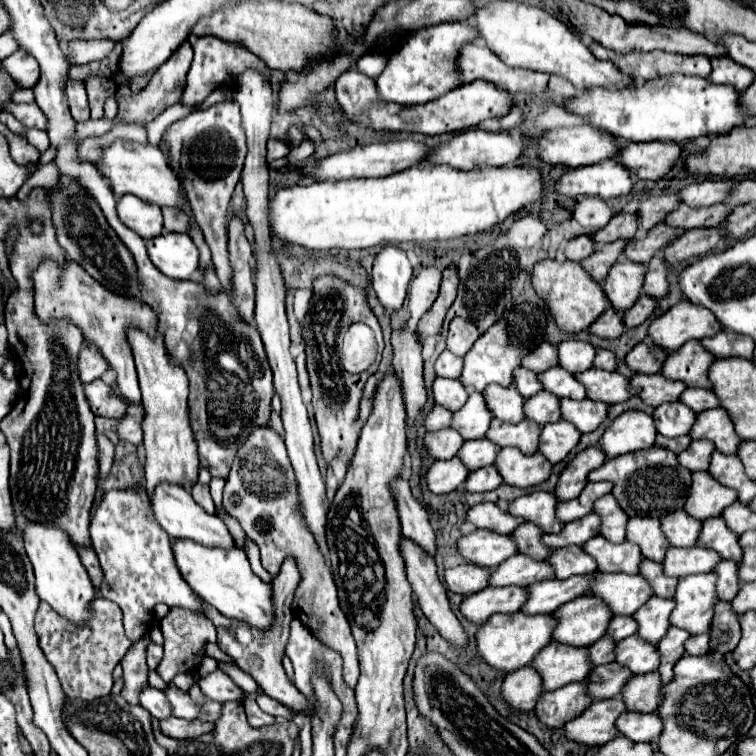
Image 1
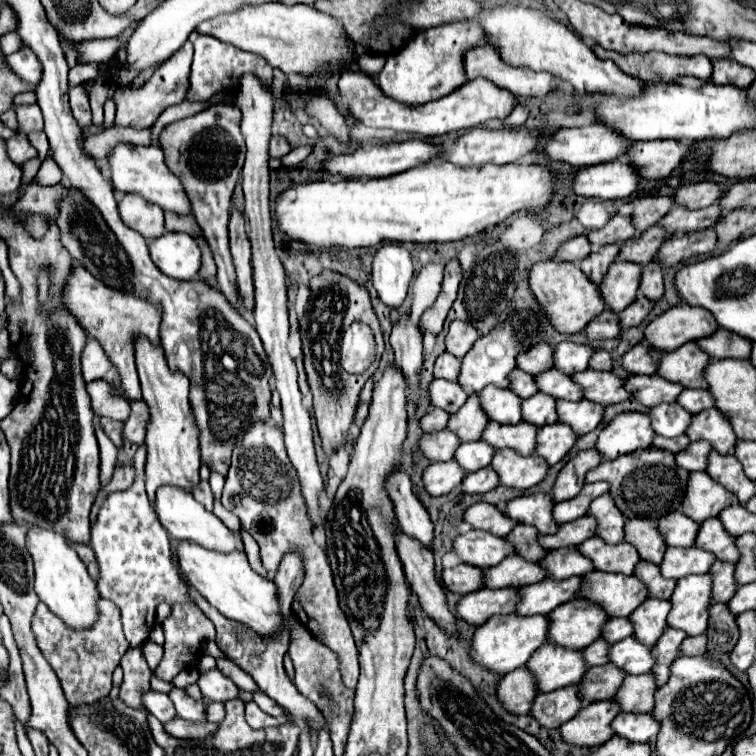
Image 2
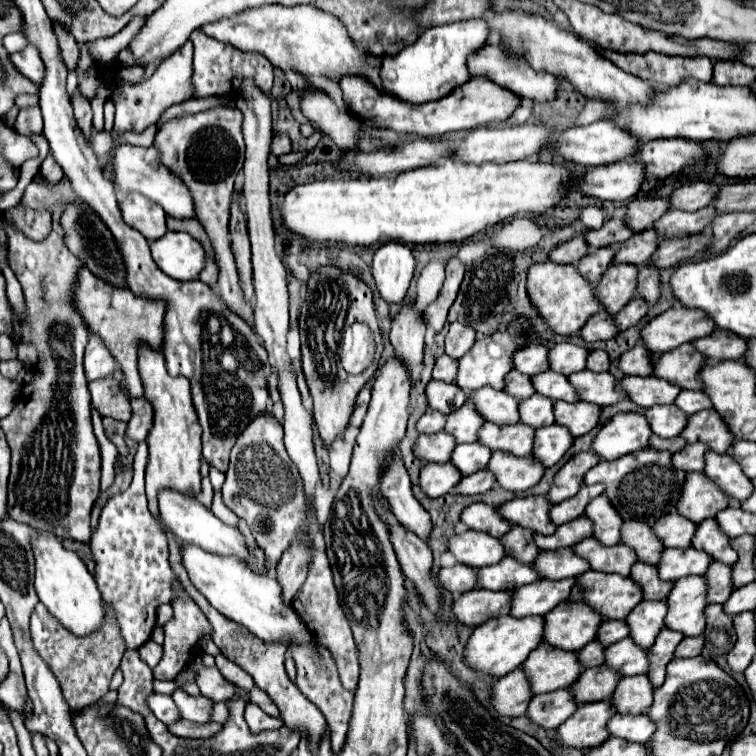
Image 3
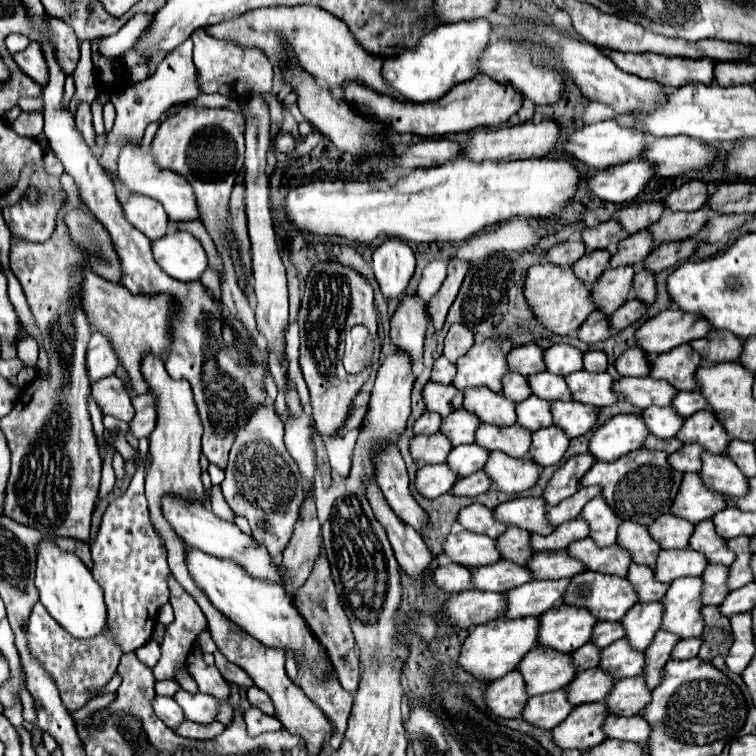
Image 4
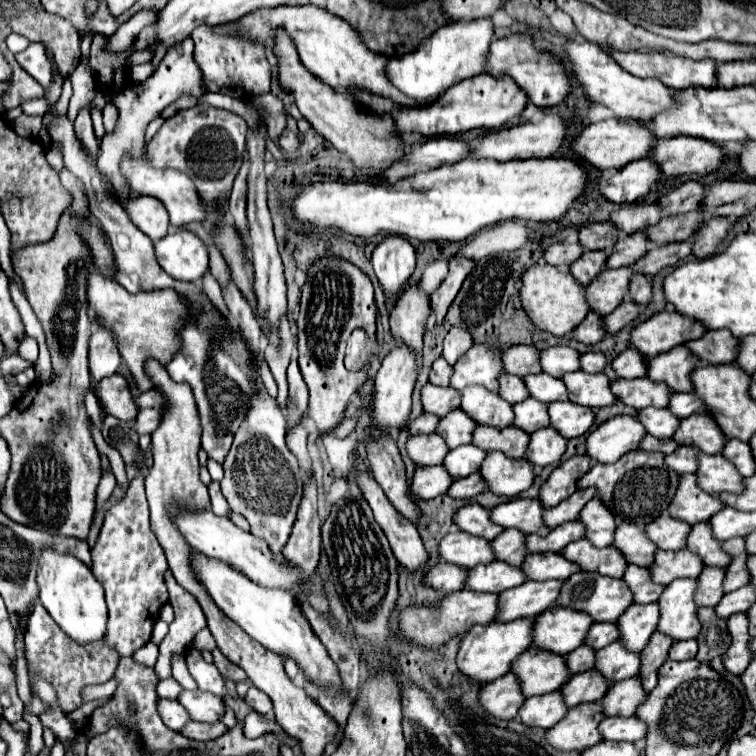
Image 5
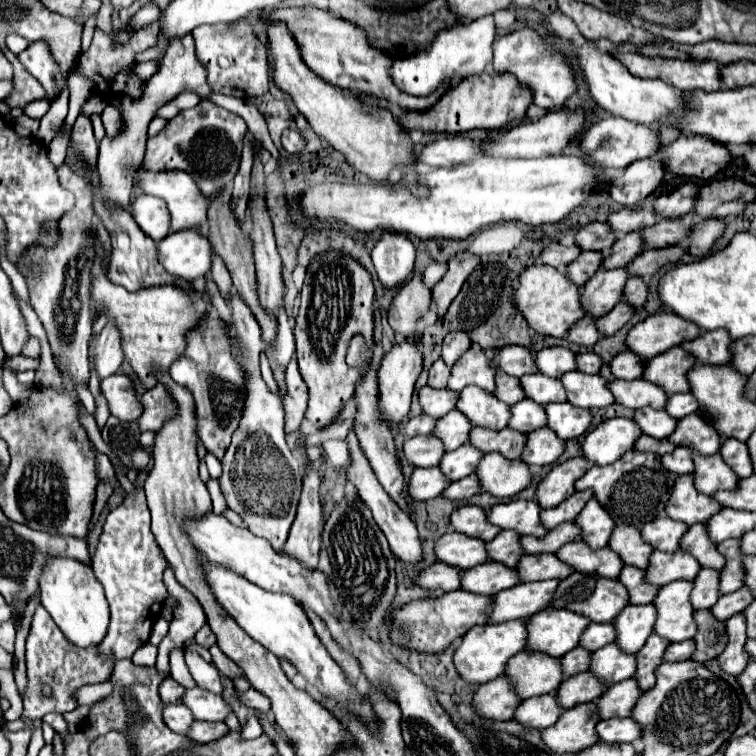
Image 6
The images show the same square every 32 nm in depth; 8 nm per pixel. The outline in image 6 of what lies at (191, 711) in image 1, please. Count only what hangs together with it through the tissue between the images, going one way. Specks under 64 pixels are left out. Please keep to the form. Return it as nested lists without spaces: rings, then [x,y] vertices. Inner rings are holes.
[[[192,688],[184,694],[184,704],[192,710],[196,720],[208,720],[208,722],[222,722],[232,712],[232,706],[224,702],[220,694],[214,694],[204,688]]]

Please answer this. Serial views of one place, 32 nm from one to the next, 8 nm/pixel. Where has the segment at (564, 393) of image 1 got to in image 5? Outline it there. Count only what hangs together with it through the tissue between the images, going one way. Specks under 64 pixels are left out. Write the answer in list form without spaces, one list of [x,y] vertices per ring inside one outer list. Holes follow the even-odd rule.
[[[540,372],[532,376],[524,376],[522,380],[524,380],[524,386],[528,388],[528,394],[536,400],[542,400],[544,404],[568,400],[568,390],[560,378]]]

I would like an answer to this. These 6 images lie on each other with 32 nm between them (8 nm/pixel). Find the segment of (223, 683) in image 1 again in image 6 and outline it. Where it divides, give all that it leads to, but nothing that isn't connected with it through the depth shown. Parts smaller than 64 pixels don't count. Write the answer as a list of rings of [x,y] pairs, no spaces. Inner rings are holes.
[[[184,652],[186,658],[186,666],[190,668],[192,678],[196,680],[196,684],[204,690],[212,690],[216,694],[222,694],[222,684],[220,684],[220,674],[216,670],[214,664],[208,664],[206,660],[202,660],[196,652]]]

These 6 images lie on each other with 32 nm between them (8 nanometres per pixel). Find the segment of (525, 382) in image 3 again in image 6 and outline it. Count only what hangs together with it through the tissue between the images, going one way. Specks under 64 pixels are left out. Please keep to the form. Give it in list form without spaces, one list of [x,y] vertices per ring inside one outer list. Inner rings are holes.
[[[496,374],[496,398],[500,398],[500,400],[504,400],[506,404],[516,404],[516,402],[520,402],[520,400],[524,400],[524,392],[522,392],[522,388],[520,388],[520,382],[518,382],[518,378],[514,378],[514,376],[508,376],[508,374]]]

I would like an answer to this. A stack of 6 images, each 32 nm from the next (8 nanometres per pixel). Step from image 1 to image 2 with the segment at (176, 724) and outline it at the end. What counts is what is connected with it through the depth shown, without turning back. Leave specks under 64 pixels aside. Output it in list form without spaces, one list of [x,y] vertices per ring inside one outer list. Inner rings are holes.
[[[174,718],[170,722],[164,724],[166,732],[170,736],[176,736],[176,738],[204,738],[212,732],[216,732],[218,724],[212,724],[212,722],[188,722],[188,720],[182,720],[182,718]]]

